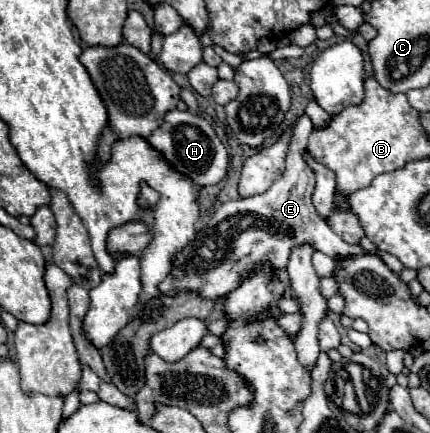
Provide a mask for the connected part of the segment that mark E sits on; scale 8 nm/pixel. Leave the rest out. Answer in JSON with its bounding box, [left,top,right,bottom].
[161,114,365,298]

